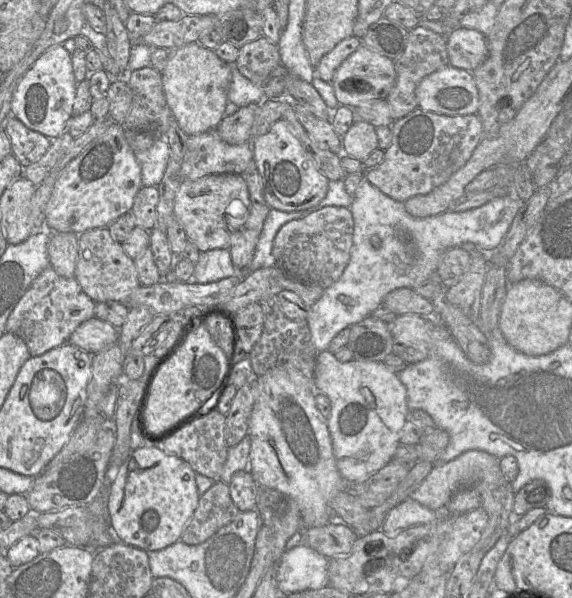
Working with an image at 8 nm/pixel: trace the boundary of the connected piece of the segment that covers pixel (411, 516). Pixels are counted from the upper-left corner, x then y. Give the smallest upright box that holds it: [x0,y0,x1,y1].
[380,499,444,538]

